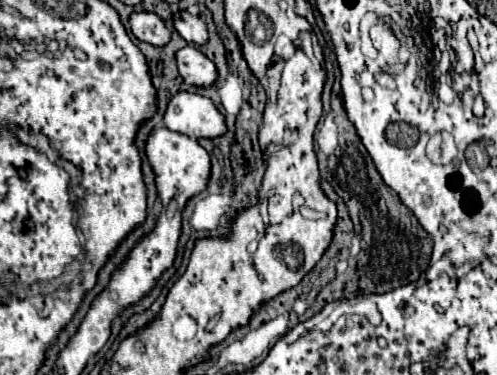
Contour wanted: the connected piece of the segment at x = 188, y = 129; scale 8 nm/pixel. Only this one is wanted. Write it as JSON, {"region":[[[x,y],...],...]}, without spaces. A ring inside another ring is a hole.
{"region":[[[178,92],[164,114],[164,126],[168,130],[198,138],[218,138],[226,134],[226,118],[216,104],[200,94]]]}

